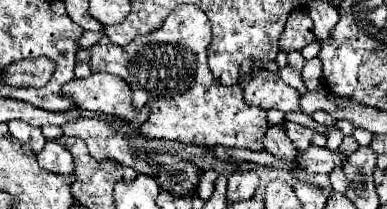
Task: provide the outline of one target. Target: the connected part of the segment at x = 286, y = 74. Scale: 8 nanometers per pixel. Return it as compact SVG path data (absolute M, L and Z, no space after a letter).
M287 65L283 69L279 70L278 74L283 79L283 81L297 89L301 95L307 93L307 88L304 85L300 72Z

